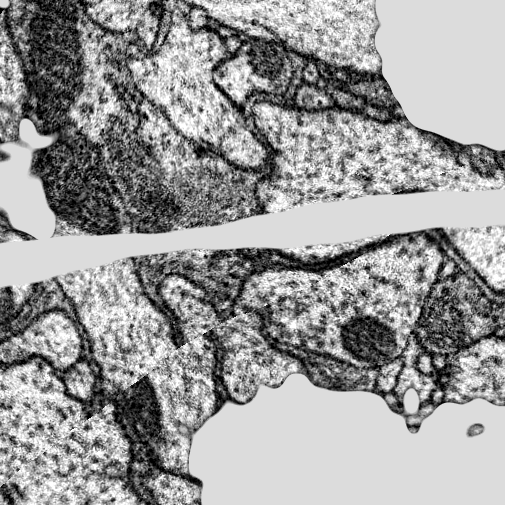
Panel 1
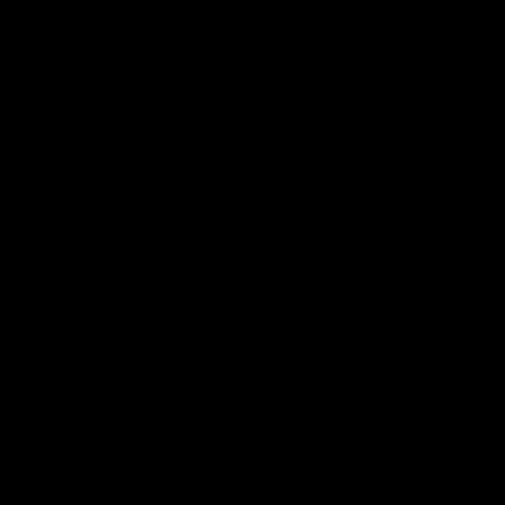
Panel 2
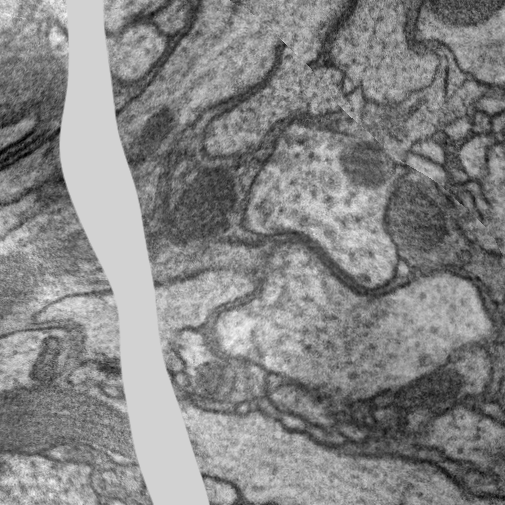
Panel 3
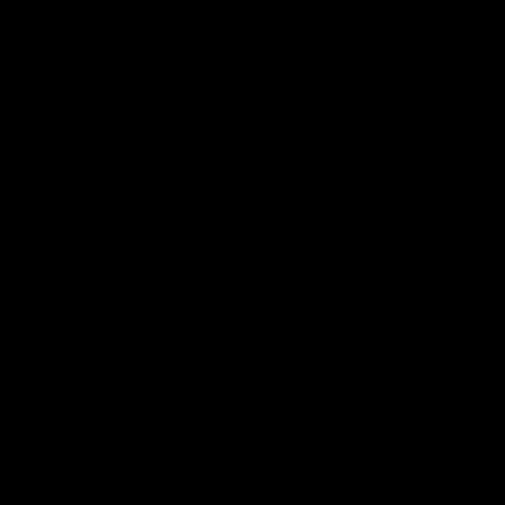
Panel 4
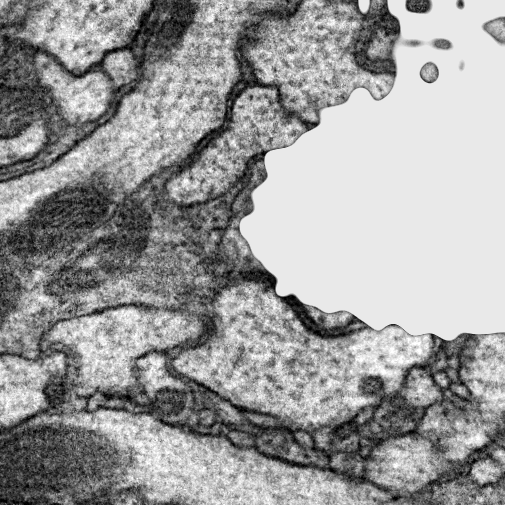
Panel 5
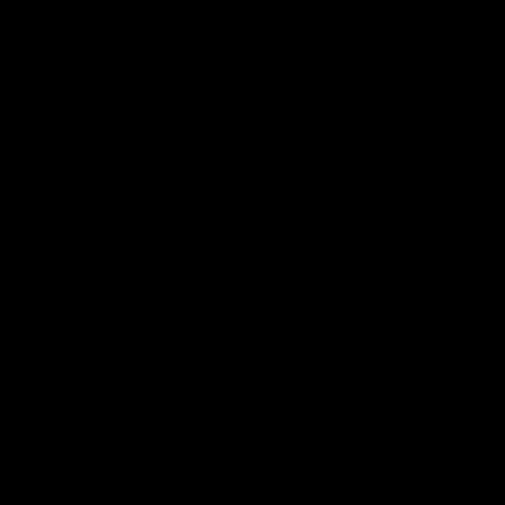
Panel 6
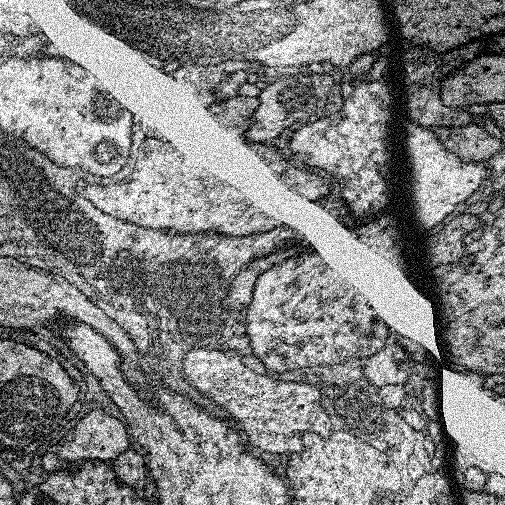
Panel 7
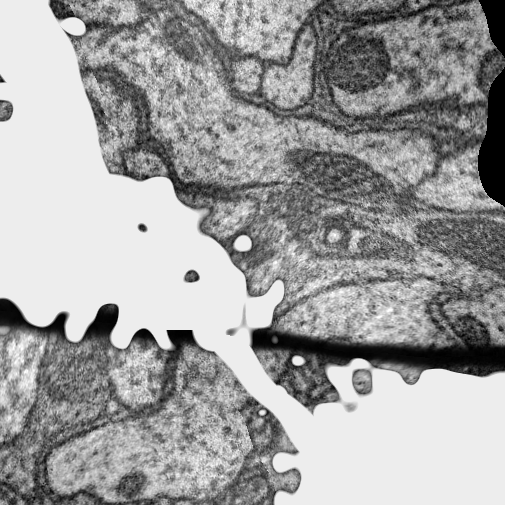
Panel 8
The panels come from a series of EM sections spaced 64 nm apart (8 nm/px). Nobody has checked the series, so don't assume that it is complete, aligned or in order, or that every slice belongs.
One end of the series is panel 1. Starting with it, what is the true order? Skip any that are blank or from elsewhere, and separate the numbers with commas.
1, 5, 8, 3, 7

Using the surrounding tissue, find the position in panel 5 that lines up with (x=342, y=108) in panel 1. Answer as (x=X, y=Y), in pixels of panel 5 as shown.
(x=246, y=411)

